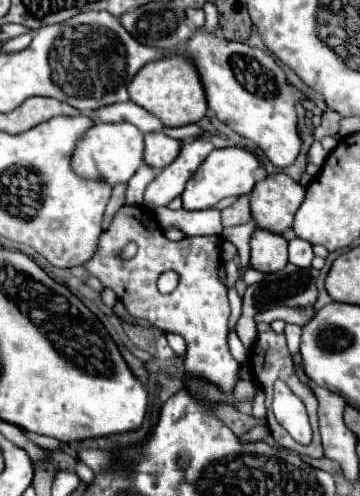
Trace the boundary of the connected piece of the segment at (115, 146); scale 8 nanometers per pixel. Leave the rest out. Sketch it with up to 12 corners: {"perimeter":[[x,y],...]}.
{"perimeter":[[129,122],[93,124],[75,144],[73,170],[109,186],[143,164]]}

